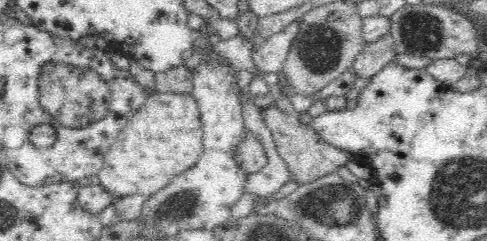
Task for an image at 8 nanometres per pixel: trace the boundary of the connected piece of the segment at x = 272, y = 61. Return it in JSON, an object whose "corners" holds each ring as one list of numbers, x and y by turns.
{"corners":[[301,19,292,21,281,33,272,35,264,42,253,43,252,58,260,72,282,74,291,44,300,32,300,25]]}

